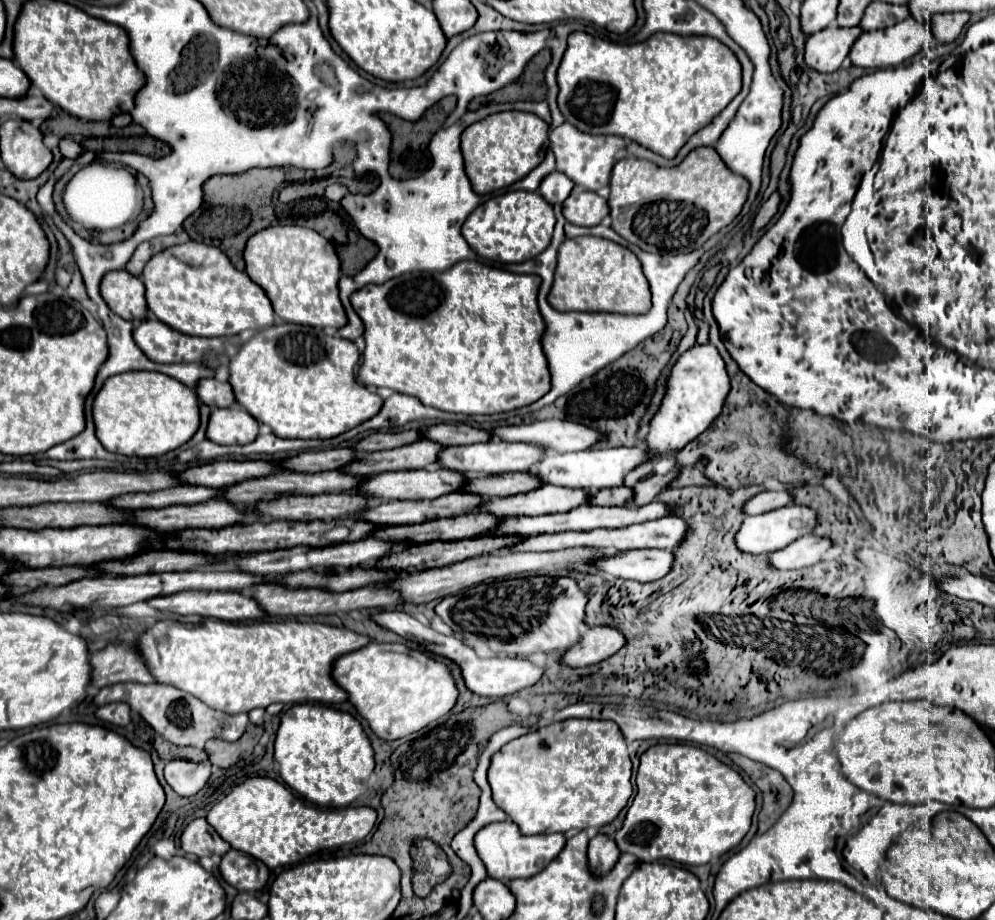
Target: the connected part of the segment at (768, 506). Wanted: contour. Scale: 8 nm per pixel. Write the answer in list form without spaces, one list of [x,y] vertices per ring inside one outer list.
[[[778,490],[778,492],[760,492],[756,494],[750,502],[746,502],[744,512],[746,514],[764,514],[782,506],[788,506],[794,502],[794,494],[788,490]]]

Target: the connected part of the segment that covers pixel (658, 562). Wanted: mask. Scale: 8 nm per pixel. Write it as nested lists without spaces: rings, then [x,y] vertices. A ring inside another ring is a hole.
[[[630,550],[616,552],[616,558],[608,558],[608,562],[600,566],[600,572],[636,582],[654,582],[664,578],[672,570],[672,566],[672,550]]]

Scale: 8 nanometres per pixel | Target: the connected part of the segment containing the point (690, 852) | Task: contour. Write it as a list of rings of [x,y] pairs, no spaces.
[[[656,744],[648,748],[640,758],[636,786],[636,798],[628,808],[624,826],[616,832],[614,840],[622,852],[636,854],[642,862],[670,858],[686,866],[698,866],[706,864],[712,858],[720,858],[742,842],[742,838],[750,830],[752,814],[756,810],[756,794],[736,770],[732,770],[706,750],[688,744]]]

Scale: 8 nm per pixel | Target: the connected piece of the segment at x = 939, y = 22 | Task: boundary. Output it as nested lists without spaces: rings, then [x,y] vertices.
[[[952,12],[952,14],[934,14],[932,16],[932,32],[940,42],[954,42],[962,28],[970,22],[970,12]]]

